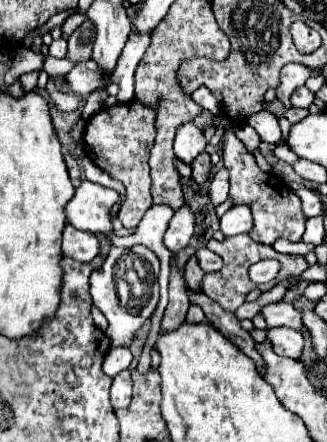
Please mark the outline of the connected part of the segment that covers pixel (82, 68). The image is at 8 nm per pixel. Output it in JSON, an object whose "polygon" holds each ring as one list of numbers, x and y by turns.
{"polygon":[[94,60,74,66,70,70,70,74,66,76,66,80,68,80,70,88,80,96,88,96,90,92,100,90,108,82,106,74,102,74,102,70,98,70,98,64]]}

